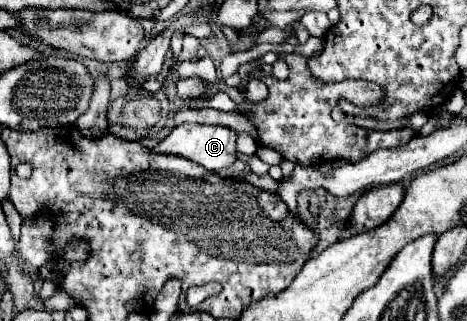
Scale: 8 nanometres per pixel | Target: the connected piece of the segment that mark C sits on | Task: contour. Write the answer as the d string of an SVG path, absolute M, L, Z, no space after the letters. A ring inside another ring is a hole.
M179 124L171 130L171 134L159 142L153 150L155 152L163 152L163 154L177 154L177 156L183 156L199 166L203 166L205 170L209 172L217 172L221 168L227 168L227 166L233 166L239 158L237 158L237 132L231 130L231 128L225 128L225 126L209 126L209 124Z

